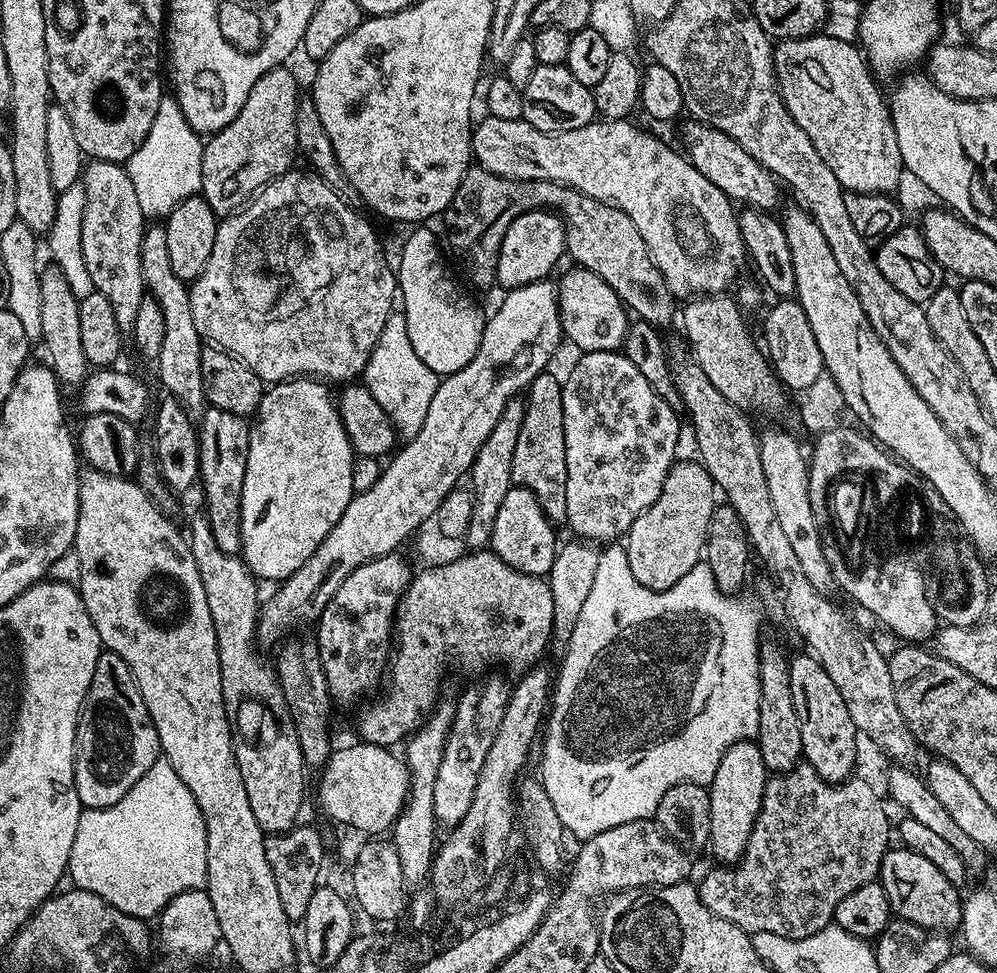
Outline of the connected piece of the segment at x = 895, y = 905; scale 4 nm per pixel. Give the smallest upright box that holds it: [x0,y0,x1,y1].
[878,846,964,934]

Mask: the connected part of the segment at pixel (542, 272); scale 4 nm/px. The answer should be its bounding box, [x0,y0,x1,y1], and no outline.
[496,210,567,290]

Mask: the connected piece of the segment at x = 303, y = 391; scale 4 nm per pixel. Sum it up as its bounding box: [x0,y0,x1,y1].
[240,378,354,582]

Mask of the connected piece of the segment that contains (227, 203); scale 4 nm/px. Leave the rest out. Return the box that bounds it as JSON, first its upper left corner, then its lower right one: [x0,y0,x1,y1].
[200,66,302,217]

